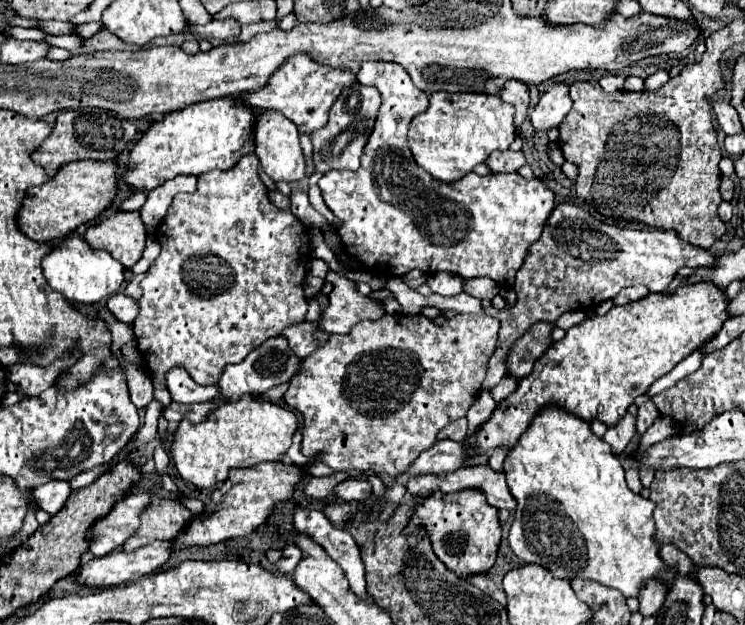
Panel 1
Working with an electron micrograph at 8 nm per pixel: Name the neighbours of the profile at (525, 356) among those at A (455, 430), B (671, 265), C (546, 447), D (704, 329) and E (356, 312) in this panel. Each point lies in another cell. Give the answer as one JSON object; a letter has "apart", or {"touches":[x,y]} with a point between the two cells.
{"A":"apart","B":{"touches":[520,337]},"C":"apart","D":{"touches":[535,363]},"E":"apart"}

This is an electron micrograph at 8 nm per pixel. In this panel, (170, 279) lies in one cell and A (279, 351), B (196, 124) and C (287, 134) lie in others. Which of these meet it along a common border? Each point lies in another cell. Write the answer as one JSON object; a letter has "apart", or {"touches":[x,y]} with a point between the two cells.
{"A":{"touches":[245,357]},"B":{"touches":[226,168]},"C":{"touches":[257,160]}}

